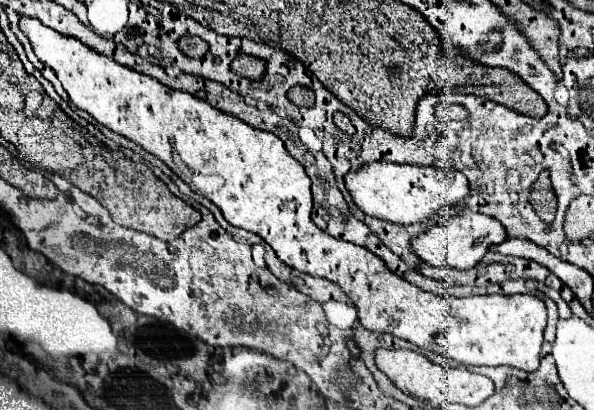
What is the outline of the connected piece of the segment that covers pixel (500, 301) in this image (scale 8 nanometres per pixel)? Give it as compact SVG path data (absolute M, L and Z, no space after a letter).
M21 18L21 30L29 36L37 58L53 68L71 102L89 112L99 124L107 126L115 134L121 134L135 144L143 146L149 154L157 156L165 162L183 182L191 186L193 192L209 198L219 210L223 218L237 228L253 232L261 236L263 242L271 244L277 258L303 274L325 278L335 282L355 304L357 316L363 328L371 332L387 332L391 336L403 338L407 342L417 344L419 348L443 354L447 358L457 360L463 366L513 366L525 372L535 372L539 368L539 354L543 344L543 330L547 324L545 304L537 296L515 294L515 296L471 296L471 298L443 298L437 294L423 292L411 286L401 276L387 272L383 262L375 258L369 250L361 246L343 242L329 236L315 226L311 220L311 180L307 178L303 166L285 150L283 142L265 130L251 128L239 118L231 118L213 106L205 106L199 98L191 98L191 94L183 94L179 90L167 90L161 82L147 78L135 70L127 70L119 66L115 60L109 60L103 54L95 54L95 50L83 46L75 38L67 38L63 34L55 34L55 30L43 26L35 18Z

